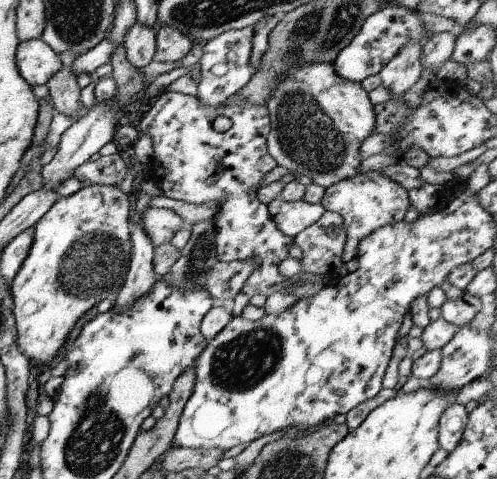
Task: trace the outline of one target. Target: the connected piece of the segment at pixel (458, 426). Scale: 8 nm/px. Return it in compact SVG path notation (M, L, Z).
M451 403L439 418L439 432L437 434L437 442L439 447L445 452L449 453L459 442L461 434L463 433L467 412L464 406L456 403Z

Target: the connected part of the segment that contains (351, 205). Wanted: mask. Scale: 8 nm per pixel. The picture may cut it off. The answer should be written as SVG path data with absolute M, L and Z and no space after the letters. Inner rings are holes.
M369 170L369 172L359 173L353 178L339 180L337 184L327 186L320 204L323 209L341 216L347 243L344 259L352 255L351 248L355 247L359 240L369 236L369 232L377 230L381 226L400 222L410 206L407 191L401 188L397 182L383 176L381 170Z

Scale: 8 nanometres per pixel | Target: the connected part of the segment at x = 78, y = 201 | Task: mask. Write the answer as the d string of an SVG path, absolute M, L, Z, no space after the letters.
M85 185L74 194L58 197L33 226L31 246L13 282L12 314L17 332L17 349L33 366L49 365L57 350L64 347L75 331L75 323L89 308L121 289L129 267L129 200L118 186Z

